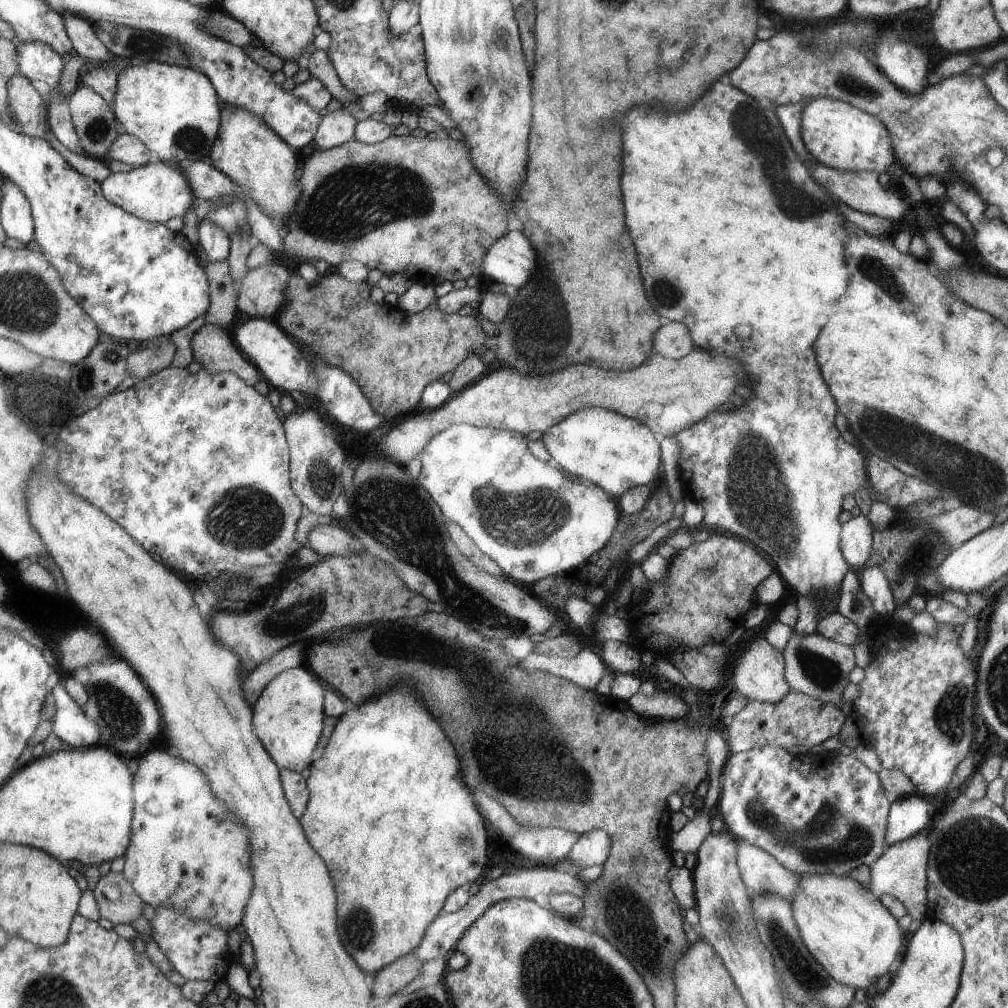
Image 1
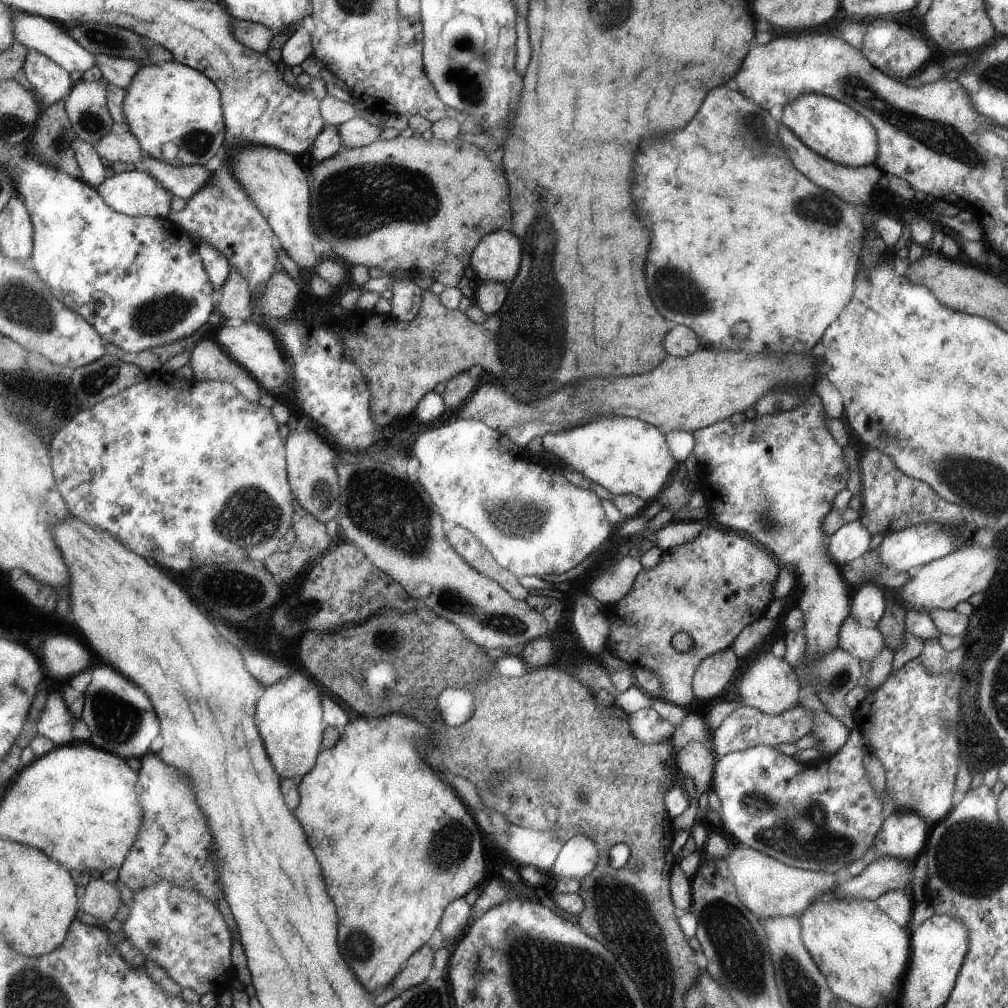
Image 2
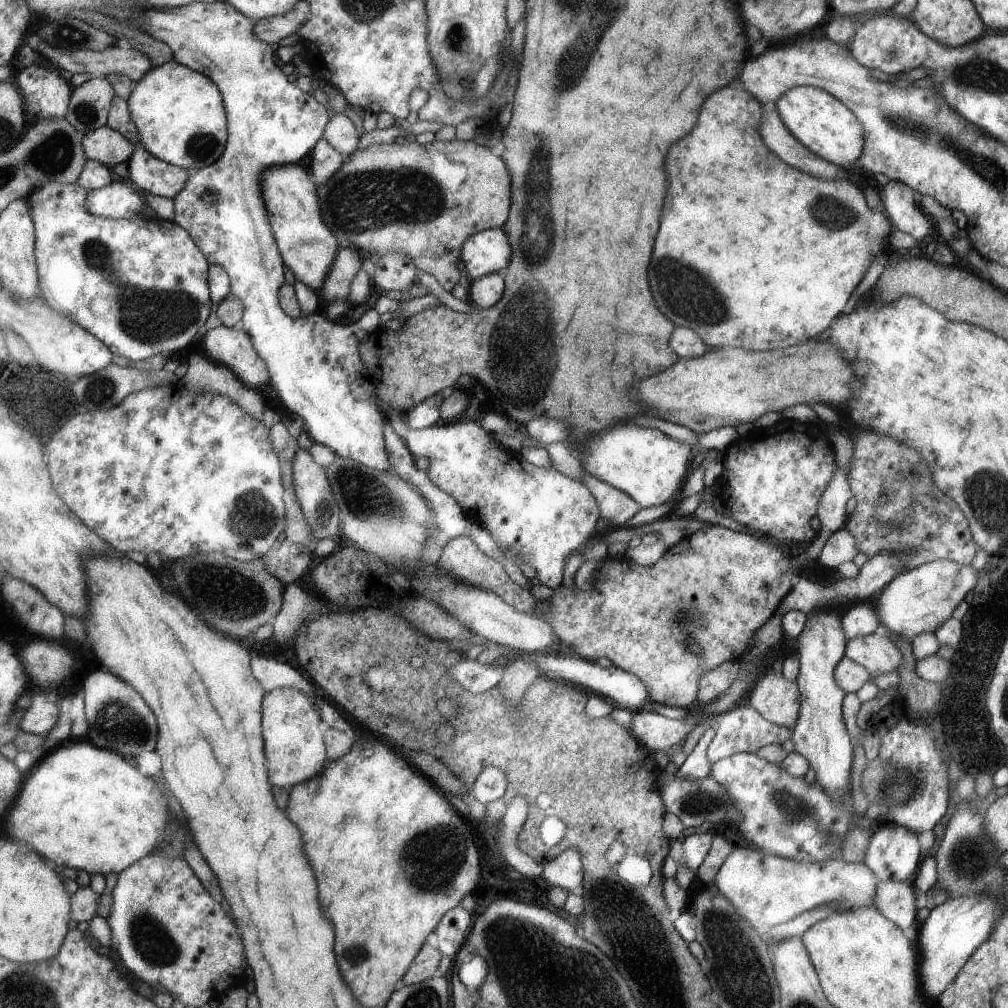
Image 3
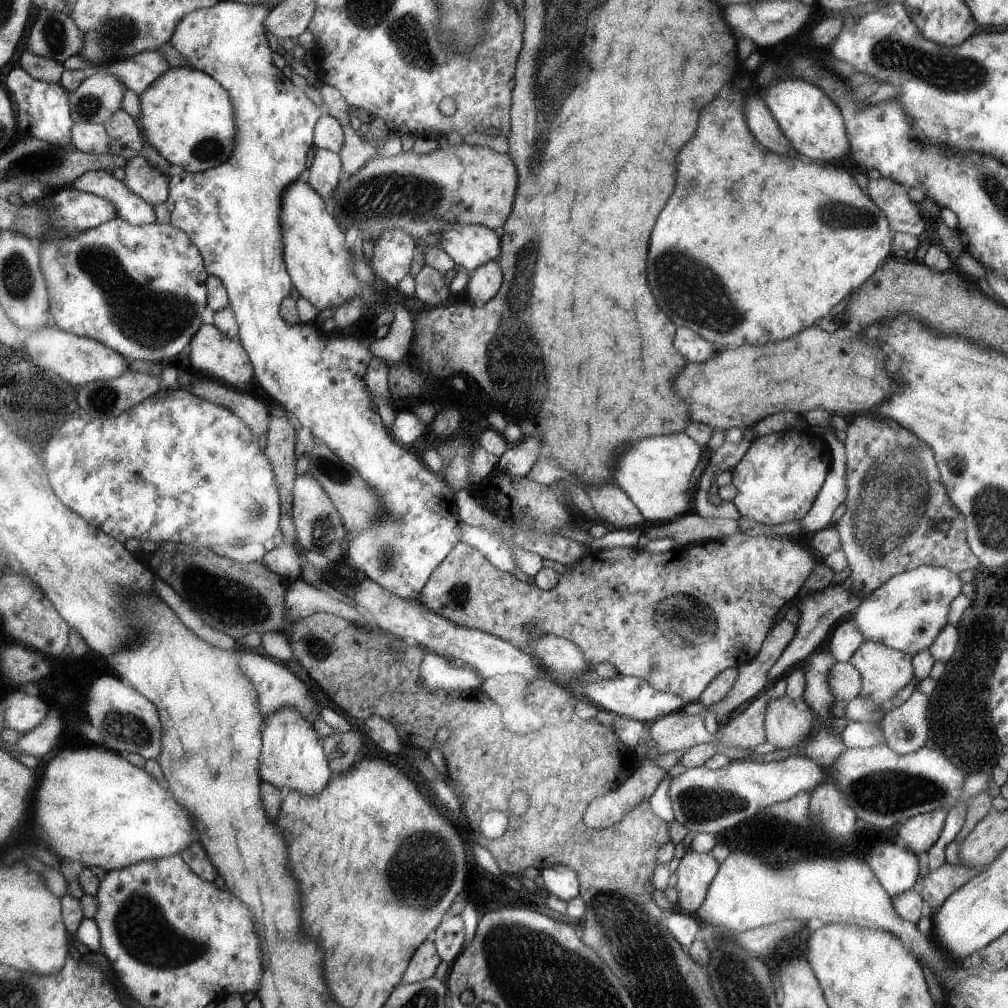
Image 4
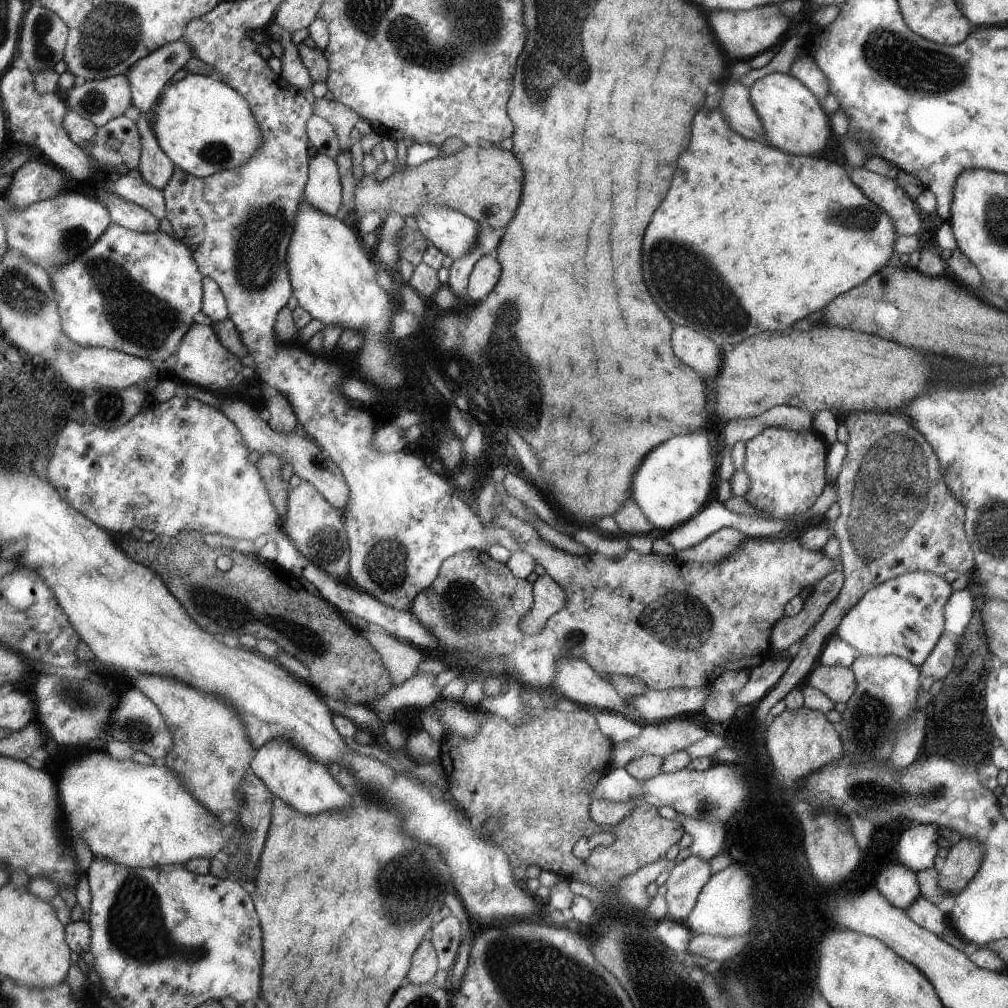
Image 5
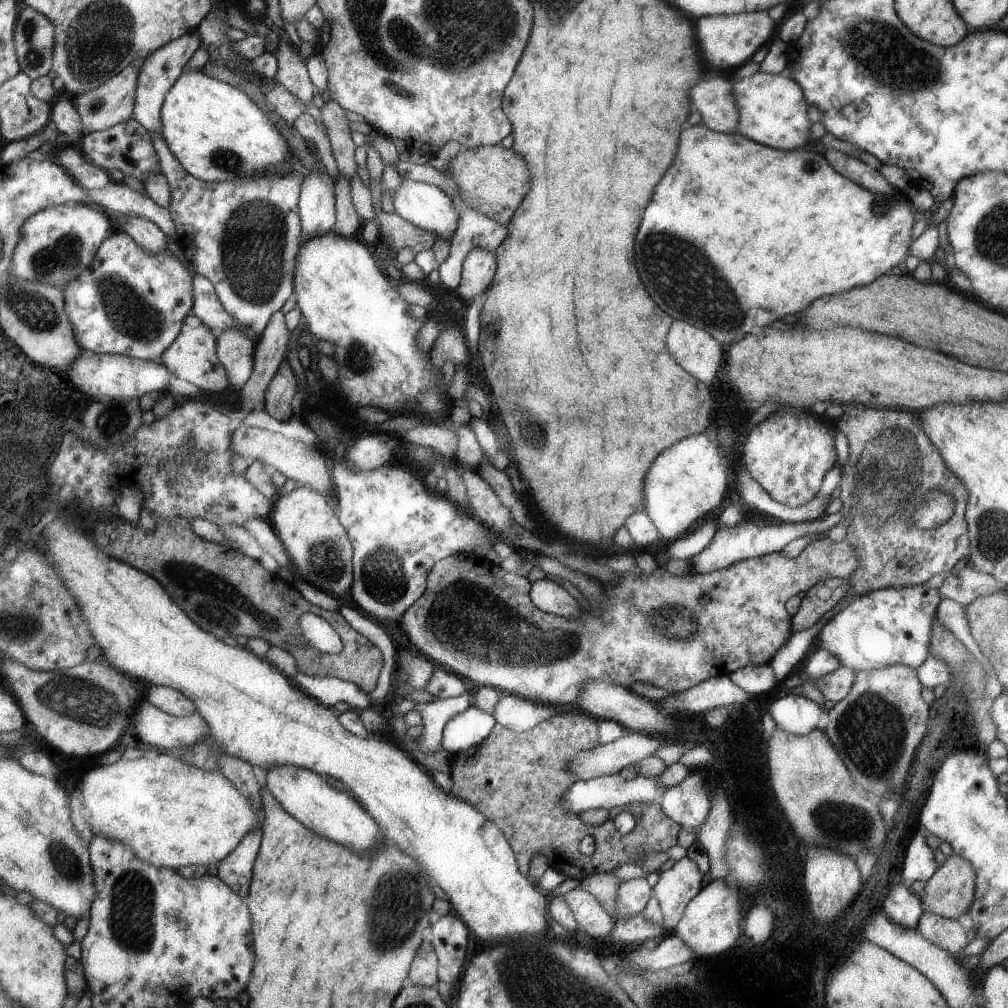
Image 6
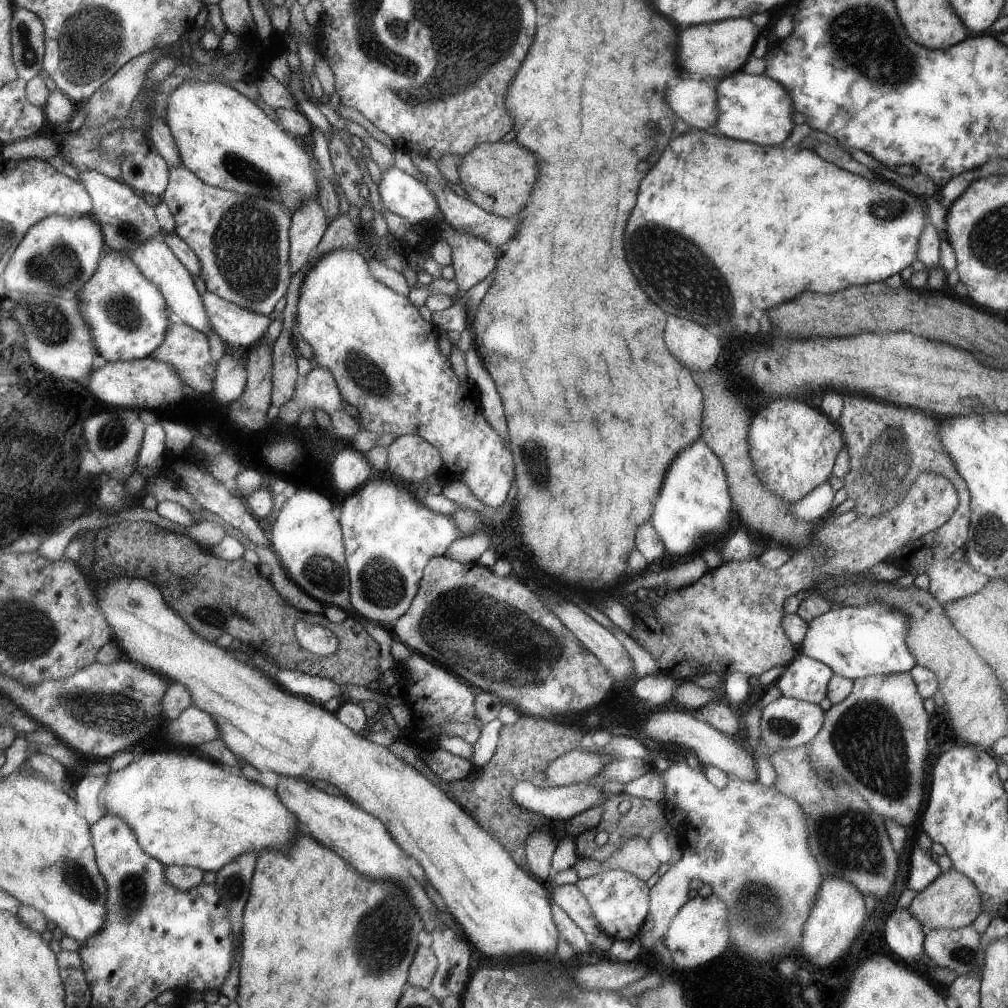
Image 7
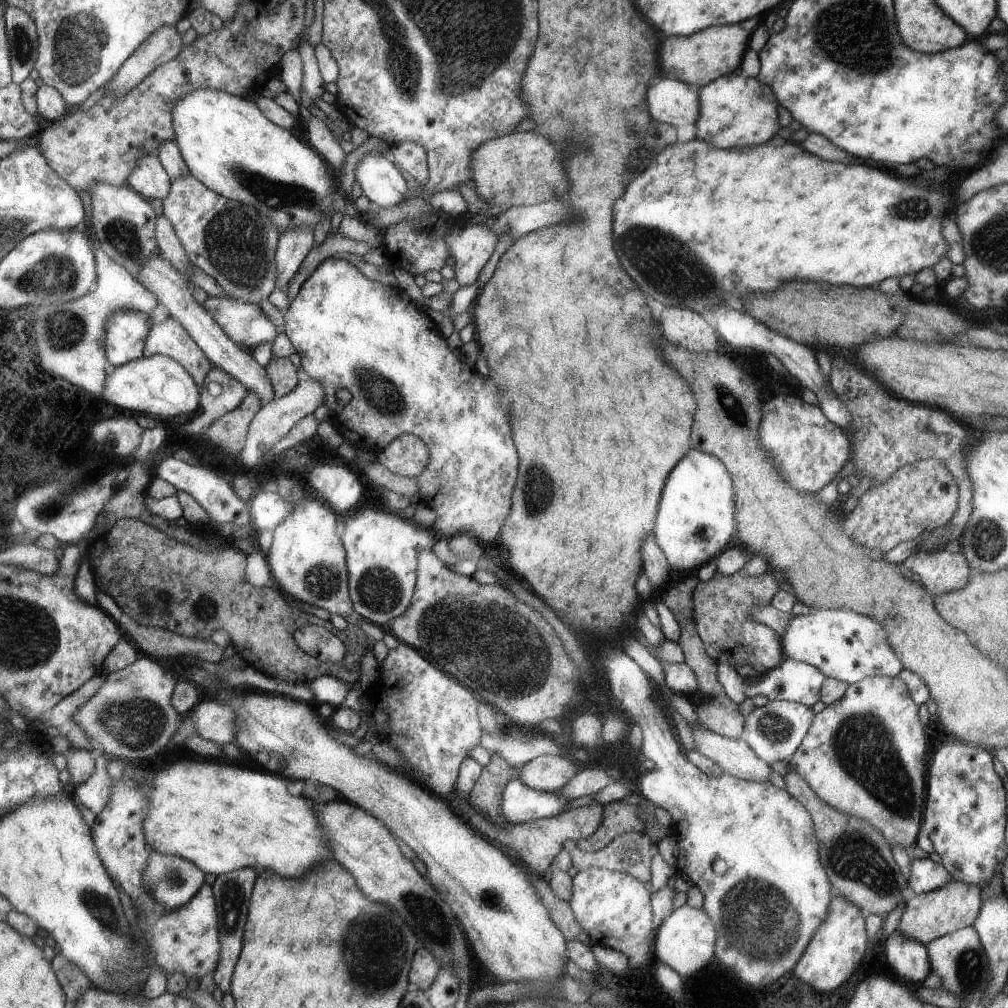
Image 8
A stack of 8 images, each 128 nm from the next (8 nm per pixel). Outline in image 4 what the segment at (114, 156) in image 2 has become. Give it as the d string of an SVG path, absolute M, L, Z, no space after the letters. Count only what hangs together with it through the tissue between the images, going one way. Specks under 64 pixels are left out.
M75 123L71 129L71 144L84 153L114 154L111 138L104 124Z

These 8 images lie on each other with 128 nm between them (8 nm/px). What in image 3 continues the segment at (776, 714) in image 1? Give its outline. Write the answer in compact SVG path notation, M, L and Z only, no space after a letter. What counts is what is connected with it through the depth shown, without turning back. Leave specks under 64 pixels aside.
M740 704L723 713L716 723L716 734L708 746L707 757L711 763L744 752L756 753L767 744L784 744L791 739L792 729L773 726L772 722L756 712L750 704Z

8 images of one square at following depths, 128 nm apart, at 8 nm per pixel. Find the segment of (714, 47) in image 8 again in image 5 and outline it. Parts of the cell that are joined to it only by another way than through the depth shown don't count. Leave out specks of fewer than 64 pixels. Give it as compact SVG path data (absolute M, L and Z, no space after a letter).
M764 6L754 8L748 12L710 12L712 28L716 28L716 36L720 36L720 44L729 59L734 61L749 61L768 51L770 46L778 44L778 38L786 34L790 20L778 10L778 6Z

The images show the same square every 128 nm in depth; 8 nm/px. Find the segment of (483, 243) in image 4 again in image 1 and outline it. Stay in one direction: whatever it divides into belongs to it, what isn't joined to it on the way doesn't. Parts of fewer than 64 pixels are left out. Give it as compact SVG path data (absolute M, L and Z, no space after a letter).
M520 230L508 231L488 248L482 275L495 284L520 290L530 282L534 260L536 254L530 240Z

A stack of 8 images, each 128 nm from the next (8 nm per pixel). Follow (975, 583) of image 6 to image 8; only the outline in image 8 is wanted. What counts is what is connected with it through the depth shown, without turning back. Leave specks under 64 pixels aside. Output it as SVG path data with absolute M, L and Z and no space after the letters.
M945 548L912 553L902 565L920 576L920 582L933 597L962 590L973 573L962 552L952 553Z

